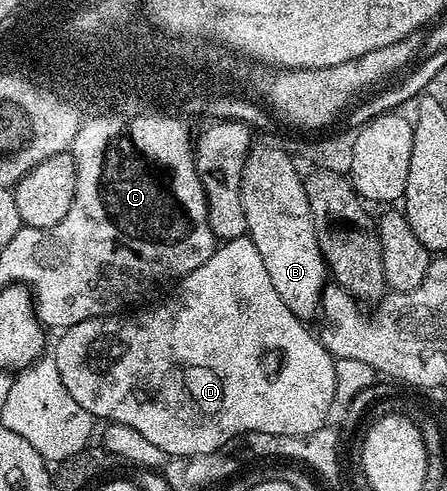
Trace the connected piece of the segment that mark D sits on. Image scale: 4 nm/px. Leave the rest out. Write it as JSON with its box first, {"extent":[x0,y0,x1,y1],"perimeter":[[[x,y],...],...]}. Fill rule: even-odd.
{"extent":[52,234,336,456],"perimeter":[[[245,234],[235,239],[225,240],[221,245],[215,246],[212,257],[200,265],[200,269],[192,269],[183,279],[177,280],[174,292],[163,303],[150,307],[147,311],[138,311],[135,315],[130,313],[115,313],[104,315],[100,319],[80,321],[80,325],[72,325],[61,332],[58,344],[54,347],[52,358],[56,369],[60,369],[60,377],[64,381],[64,389],[88,409],[88,413],[95,420],[106,423],[119,423],[136,429],[136,433],[144,433],[156,449],[166,452],[167,456],[181,456],[194,454],[212,454],[221,452],[228,441],[232,441],[245,431],[256,433],[272,433],[273,435],[310,435],[320,429],[326,422],[326,414],[330,407],[335,406],[334,390],[336,389],[336,369],[334,356],[326,352],[321,338],[309,331],[303,320],[297,319],[280,301],[280,293],[272,286],[268,278],[268,269],[264,269],[264,260],[260,258],[260,249]]]}

